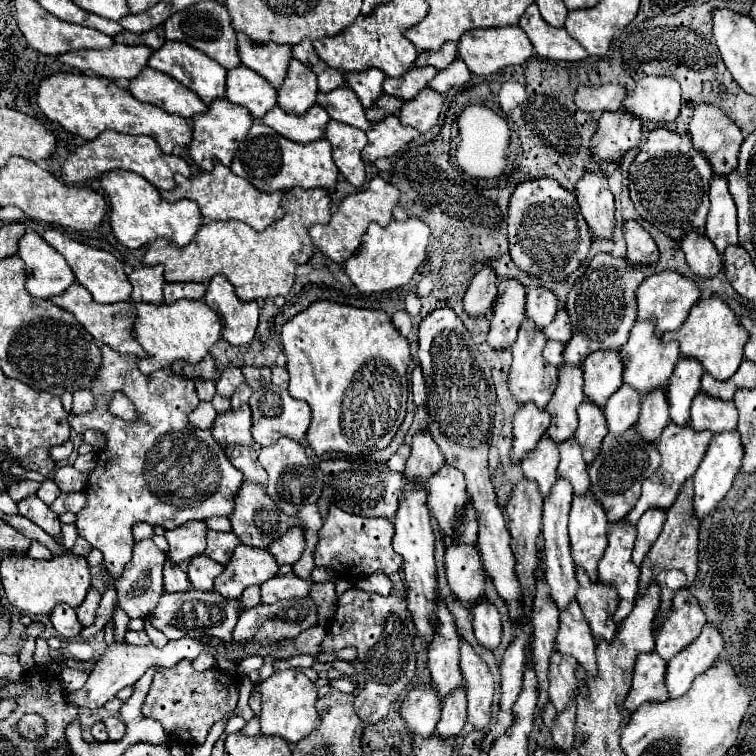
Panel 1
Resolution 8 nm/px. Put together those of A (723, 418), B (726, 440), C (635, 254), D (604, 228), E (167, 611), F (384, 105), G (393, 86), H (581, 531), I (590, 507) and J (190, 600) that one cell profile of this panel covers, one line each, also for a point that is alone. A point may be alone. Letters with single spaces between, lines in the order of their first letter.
A
B
C
D
E J
F
G
H I

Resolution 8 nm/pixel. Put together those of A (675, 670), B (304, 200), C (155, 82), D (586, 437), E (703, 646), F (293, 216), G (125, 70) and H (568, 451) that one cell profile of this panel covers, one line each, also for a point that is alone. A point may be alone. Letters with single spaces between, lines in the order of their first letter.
A E
B F
C
D
G
H

